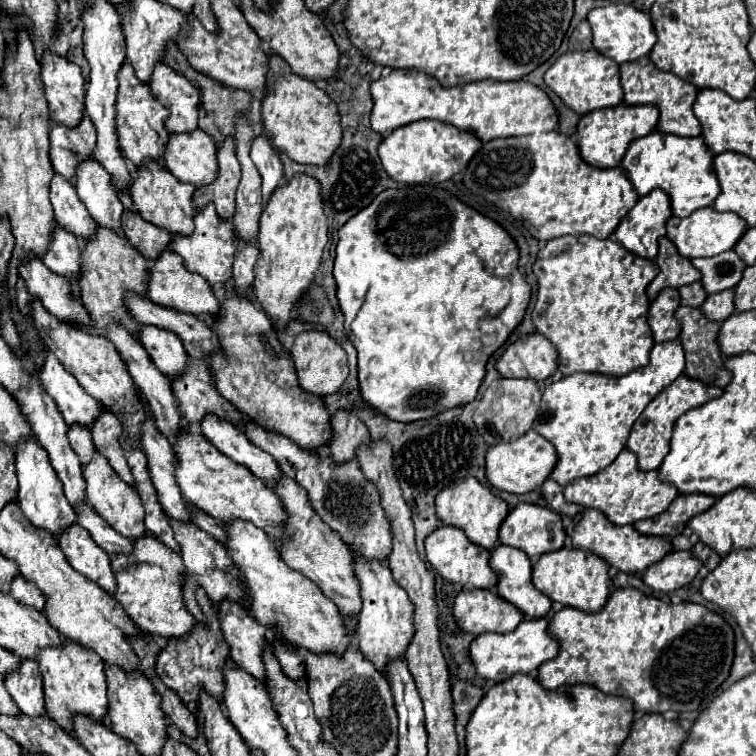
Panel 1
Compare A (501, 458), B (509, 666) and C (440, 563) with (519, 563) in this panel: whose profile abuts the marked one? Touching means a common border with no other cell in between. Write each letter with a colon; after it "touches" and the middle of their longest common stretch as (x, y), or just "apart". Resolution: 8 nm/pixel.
A: apart
B: touches (534, 617)
C: touches (493, 569)

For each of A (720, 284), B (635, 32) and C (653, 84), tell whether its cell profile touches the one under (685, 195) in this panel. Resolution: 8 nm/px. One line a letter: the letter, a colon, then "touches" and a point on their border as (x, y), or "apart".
A: apart
B: apart
C: touches (677, 135)

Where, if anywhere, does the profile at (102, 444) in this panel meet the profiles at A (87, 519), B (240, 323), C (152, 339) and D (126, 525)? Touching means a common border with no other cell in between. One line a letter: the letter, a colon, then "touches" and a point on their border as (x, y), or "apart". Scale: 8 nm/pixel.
A: apart
B: apart
C: apart
D: touches (113, 469)

